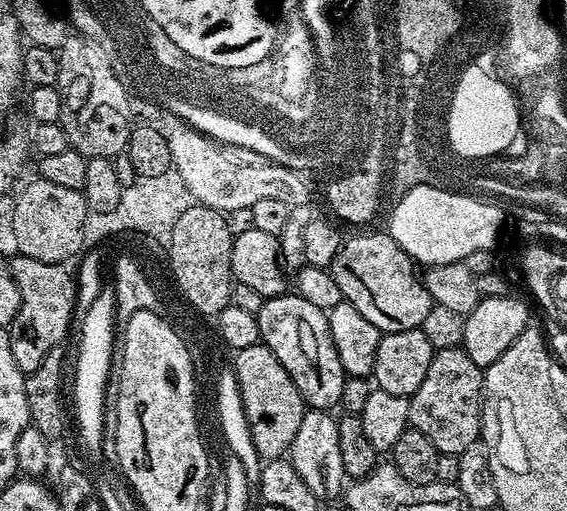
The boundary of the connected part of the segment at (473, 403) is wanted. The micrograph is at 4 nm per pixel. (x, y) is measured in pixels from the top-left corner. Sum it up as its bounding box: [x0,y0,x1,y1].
[409,347,485,456]

